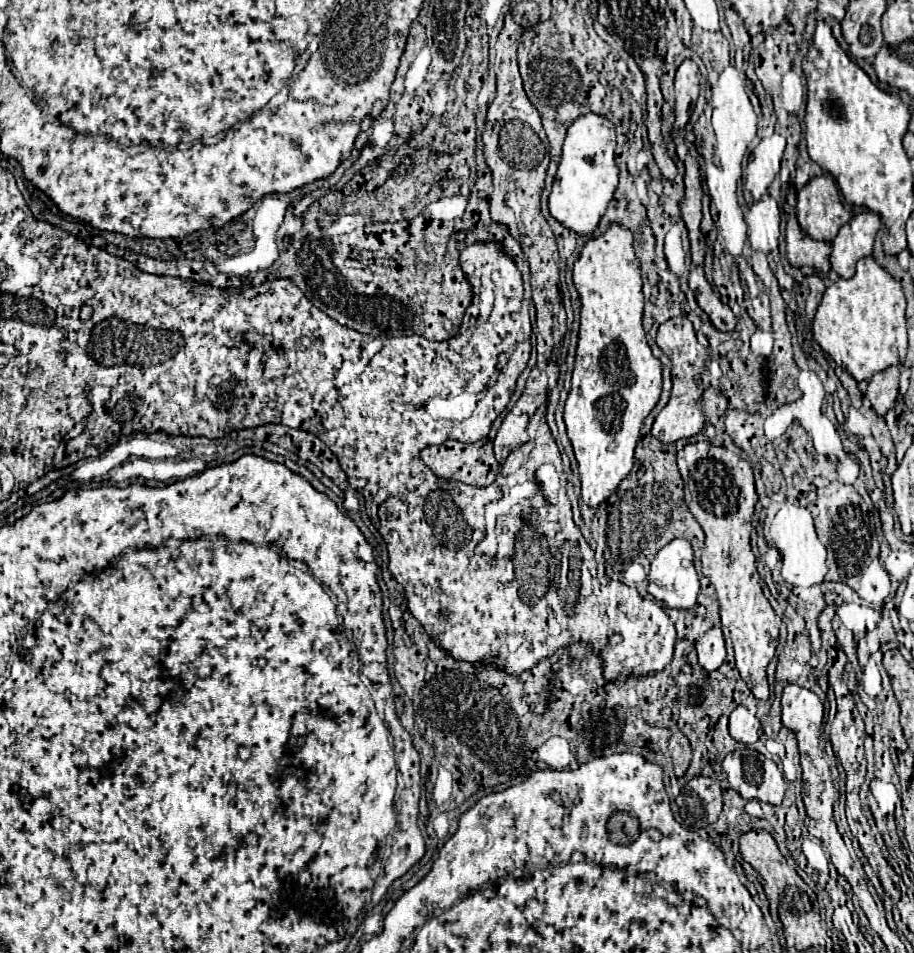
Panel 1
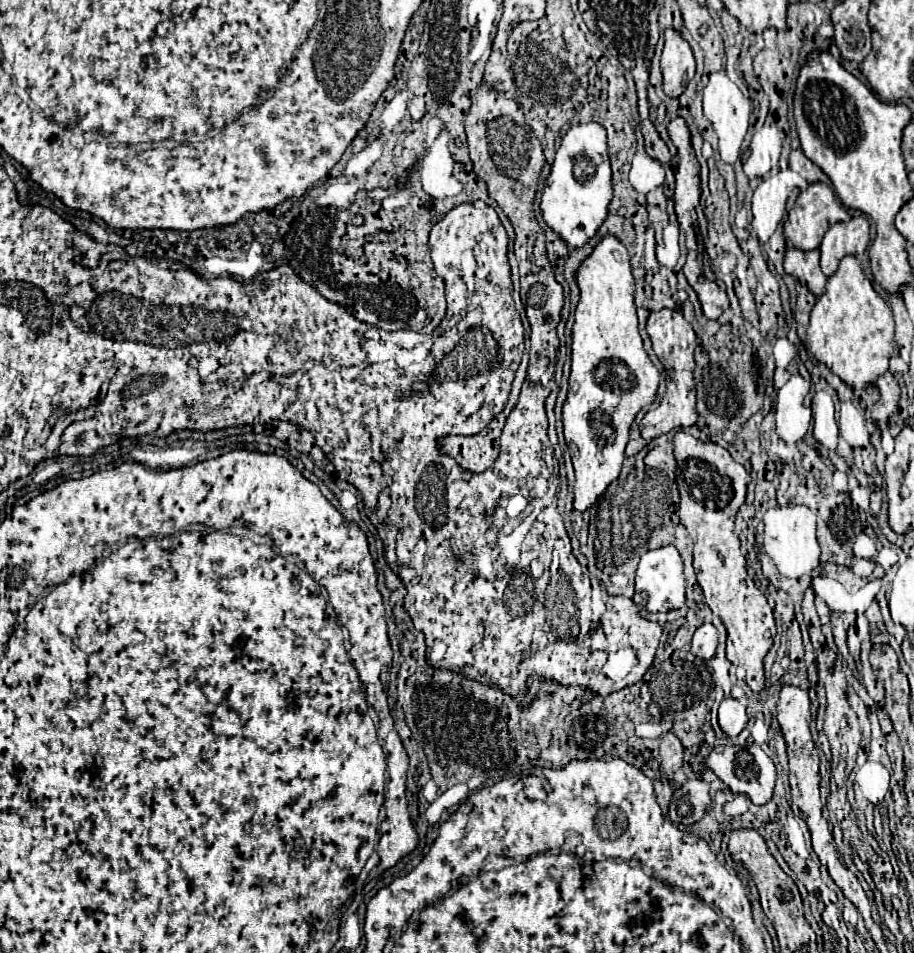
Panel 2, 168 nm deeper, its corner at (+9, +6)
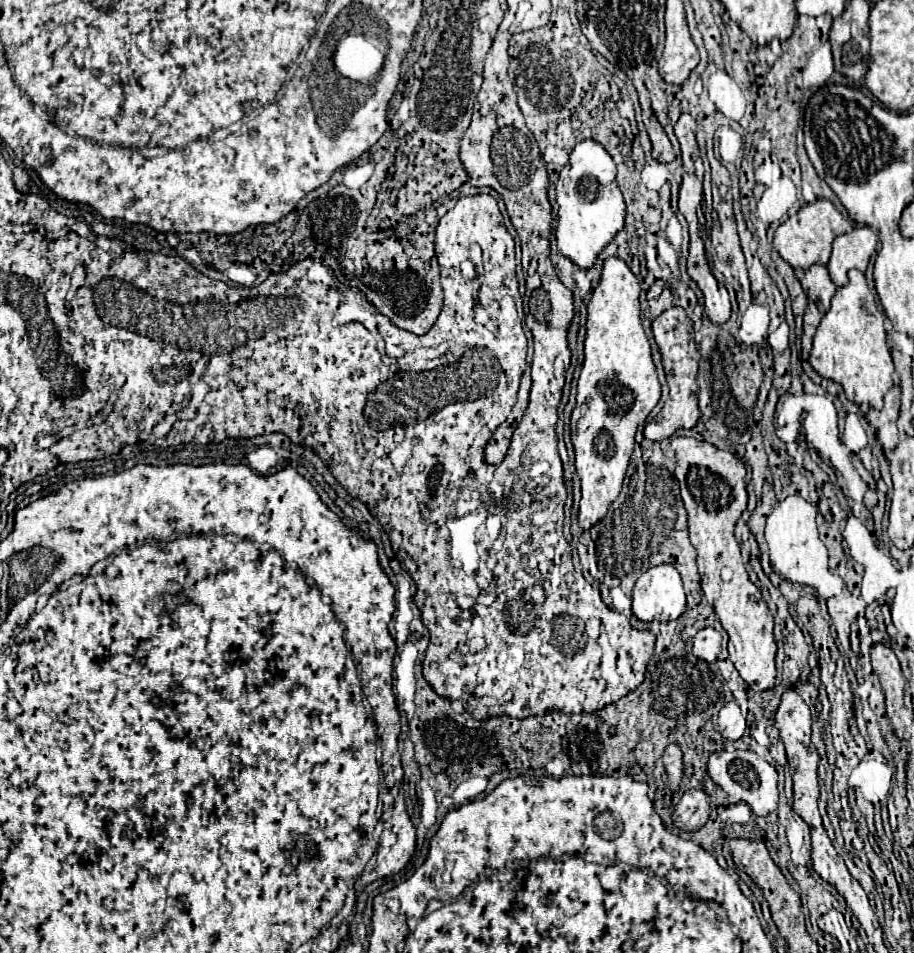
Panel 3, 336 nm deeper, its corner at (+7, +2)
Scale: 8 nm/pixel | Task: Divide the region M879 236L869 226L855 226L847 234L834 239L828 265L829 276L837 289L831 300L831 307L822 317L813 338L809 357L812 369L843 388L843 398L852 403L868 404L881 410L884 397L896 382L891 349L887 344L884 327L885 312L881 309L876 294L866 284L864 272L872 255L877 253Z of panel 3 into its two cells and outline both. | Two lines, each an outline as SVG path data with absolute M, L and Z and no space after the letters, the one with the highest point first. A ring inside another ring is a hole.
M855 226L847 234L834 239L828 265L829 276L837 287L849 284L851 270L866 272L872 255L877 253L879 236L869 226Z
M851 270L848 277L849 284L837 287L831 307L816 329L809 361L822 379L828 378L842 386L843 398L881 410L884 397L896 382L891 349L884 330L885 312L876 294L866 284L863 272Z

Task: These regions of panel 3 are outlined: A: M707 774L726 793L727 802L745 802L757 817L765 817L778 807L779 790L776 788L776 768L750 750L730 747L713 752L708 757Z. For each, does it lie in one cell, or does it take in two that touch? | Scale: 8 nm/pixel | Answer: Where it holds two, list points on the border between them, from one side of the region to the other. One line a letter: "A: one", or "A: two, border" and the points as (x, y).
A: one

